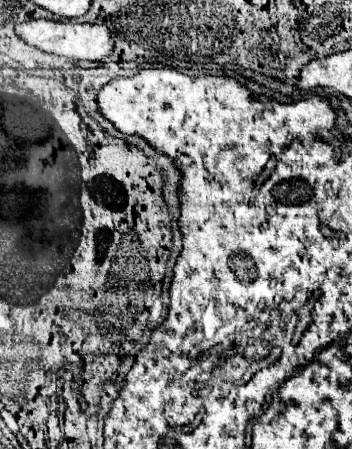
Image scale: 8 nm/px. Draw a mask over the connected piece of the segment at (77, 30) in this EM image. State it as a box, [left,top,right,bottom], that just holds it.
[16,20,114,60]

